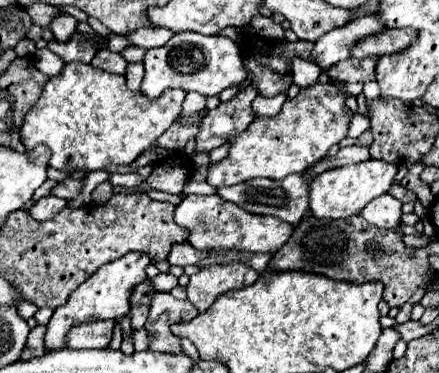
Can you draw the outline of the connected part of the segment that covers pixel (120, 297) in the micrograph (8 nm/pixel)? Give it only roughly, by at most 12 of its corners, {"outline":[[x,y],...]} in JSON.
{"outline":[[128,253],[100,267],[56,307],[50,351],[78,325],[130,313],[148,255]]}

